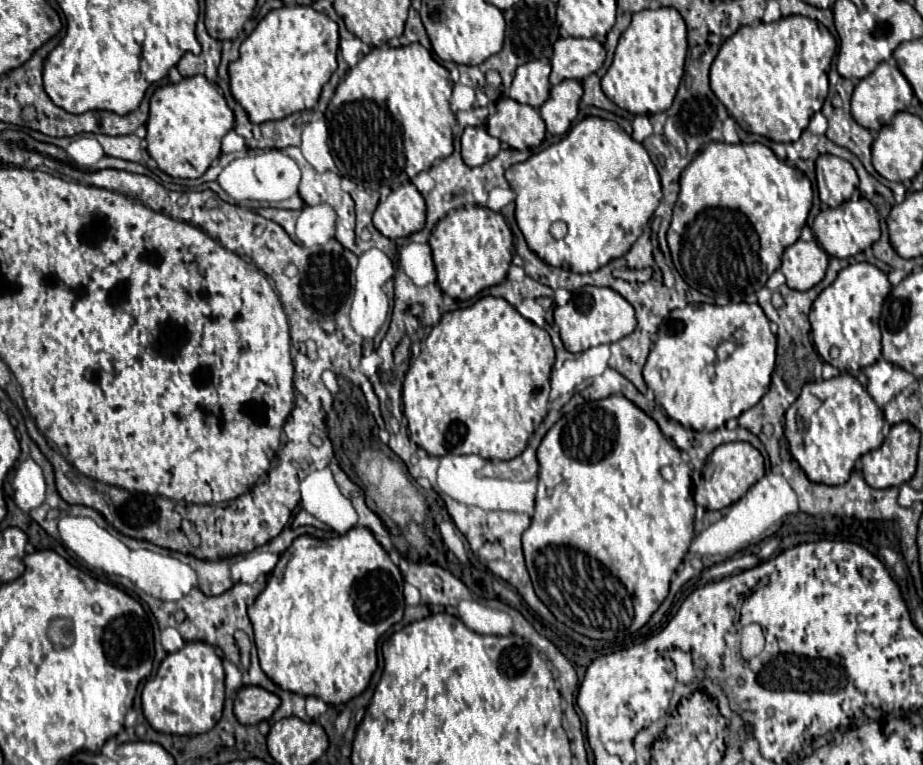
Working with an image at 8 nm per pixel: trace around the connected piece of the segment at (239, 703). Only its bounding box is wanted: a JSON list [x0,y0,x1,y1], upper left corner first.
[234,685,278,725]

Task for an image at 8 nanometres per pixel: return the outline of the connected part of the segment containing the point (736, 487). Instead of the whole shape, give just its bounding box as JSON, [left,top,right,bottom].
[694,441,764,509]

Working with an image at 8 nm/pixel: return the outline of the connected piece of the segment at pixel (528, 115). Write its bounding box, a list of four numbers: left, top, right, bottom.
[488,97,546,149]

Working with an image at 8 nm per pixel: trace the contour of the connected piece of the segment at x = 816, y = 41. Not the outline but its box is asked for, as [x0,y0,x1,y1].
[710,15,836,143]

